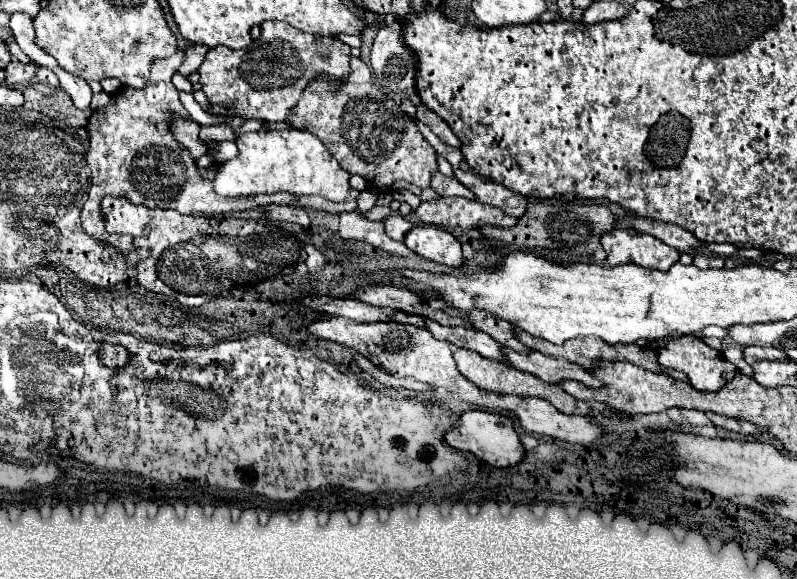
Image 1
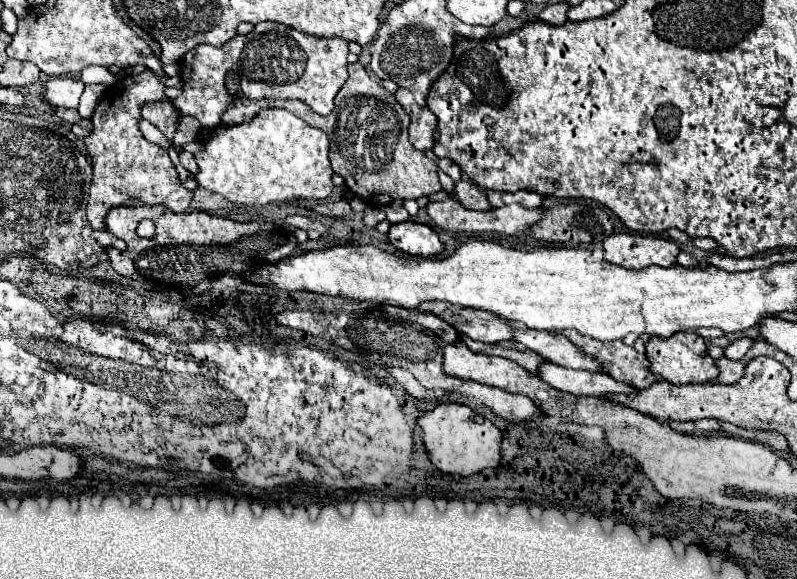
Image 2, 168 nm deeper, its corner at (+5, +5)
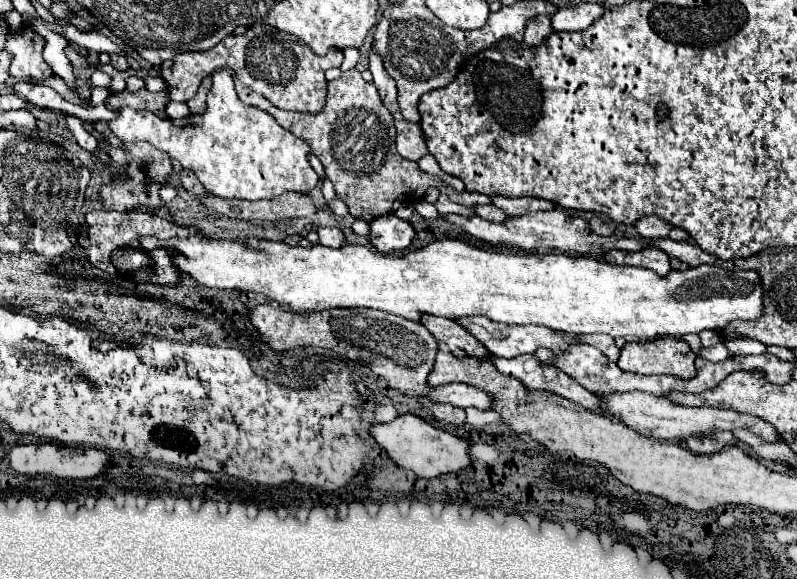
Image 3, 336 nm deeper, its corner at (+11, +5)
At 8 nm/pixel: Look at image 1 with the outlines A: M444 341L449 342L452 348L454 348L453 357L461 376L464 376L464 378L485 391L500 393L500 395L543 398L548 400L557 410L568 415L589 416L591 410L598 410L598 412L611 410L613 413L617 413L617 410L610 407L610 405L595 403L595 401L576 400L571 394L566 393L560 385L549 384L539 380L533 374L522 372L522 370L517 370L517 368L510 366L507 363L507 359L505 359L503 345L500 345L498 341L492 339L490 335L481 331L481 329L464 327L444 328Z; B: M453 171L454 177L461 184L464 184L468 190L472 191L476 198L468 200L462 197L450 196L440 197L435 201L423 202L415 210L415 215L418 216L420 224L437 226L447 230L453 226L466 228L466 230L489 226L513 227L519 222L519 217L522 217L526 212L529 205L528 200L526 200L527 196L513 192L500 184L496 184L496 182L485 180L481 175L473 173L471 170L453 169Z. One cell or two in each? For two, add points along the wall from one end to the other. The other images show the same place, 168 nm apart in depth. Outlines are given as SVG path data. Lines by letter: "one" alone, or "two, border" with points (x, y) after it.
A: two, border (454, 348), (458, 346), (472, 349), (483, 357), (497, 359), (506, 363)
B: two, border (475, 199), (489, 205), (495, 205), (508, 215), (518, 217)

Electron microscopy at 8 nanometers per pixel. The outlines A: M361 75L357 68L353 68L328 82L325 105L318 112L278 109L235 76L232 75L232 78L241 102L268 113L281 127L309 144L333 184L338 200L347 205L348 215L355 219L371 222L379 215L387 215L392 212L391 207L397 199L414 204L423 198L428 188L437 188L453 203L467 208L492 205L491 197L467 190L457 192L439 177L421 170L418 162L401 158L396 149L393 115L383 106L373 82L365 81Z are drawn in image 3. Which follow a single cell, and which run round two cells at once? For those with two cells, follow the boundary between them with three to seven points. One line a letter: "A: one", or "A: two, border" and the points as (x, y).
A: one

